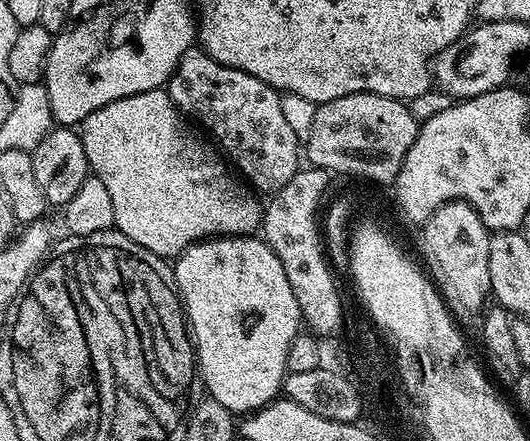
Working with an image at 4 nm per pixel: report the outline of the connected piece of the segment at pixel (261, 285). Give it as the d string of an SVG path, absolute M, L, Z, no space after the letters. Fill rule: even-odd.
M223 235L212 239L202 239L199 243L192 243L186 251L176 256L172 264L173 276L177 279L177 290L181 296L183 310L187 316L188 326L191 328L191 339L195 344L195 363L199 368L199 379L205 382L208 398L219 401L219 405L227 405L227 409L234 413L252 413L260 407L266 407L282 394L285 376L287 374L287 349L291 349L291 341L302 330L303 320L299 301L295 301L295 293L291 289L291 281L287 281L287 273L283 273L283 265L279 265L279 257L275 257L264 238L253 235Z

